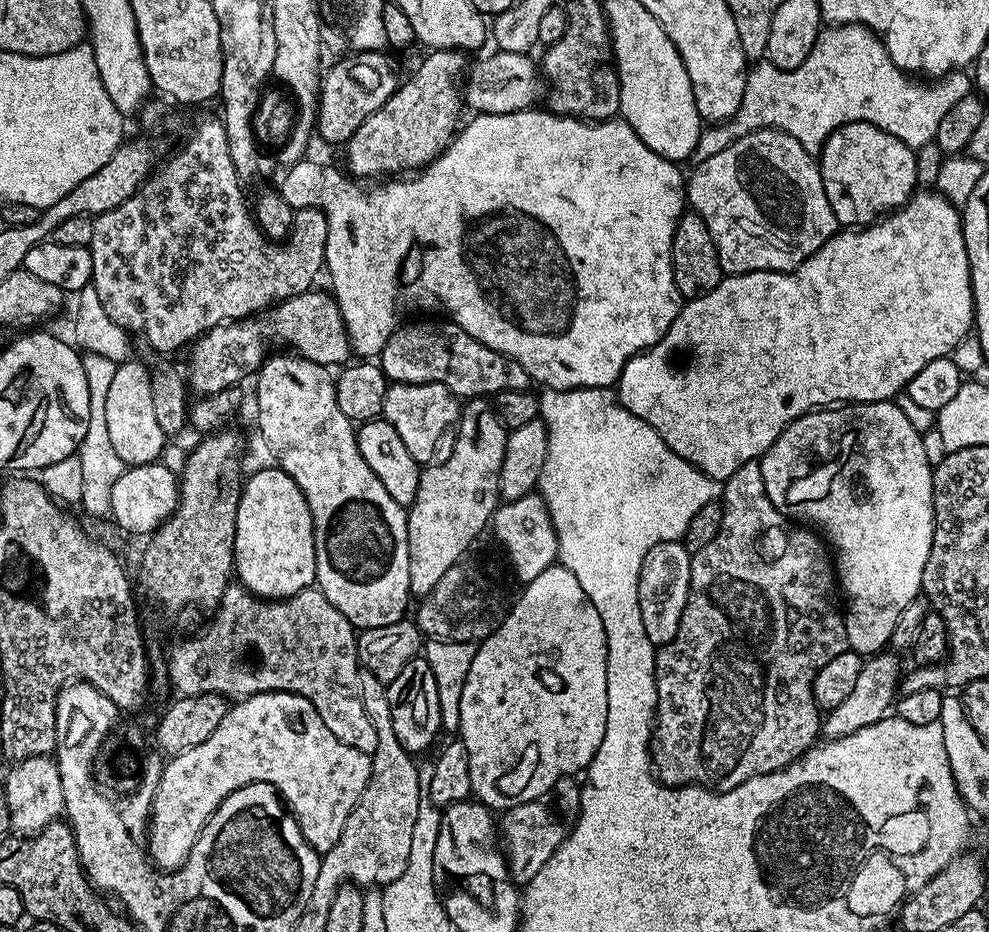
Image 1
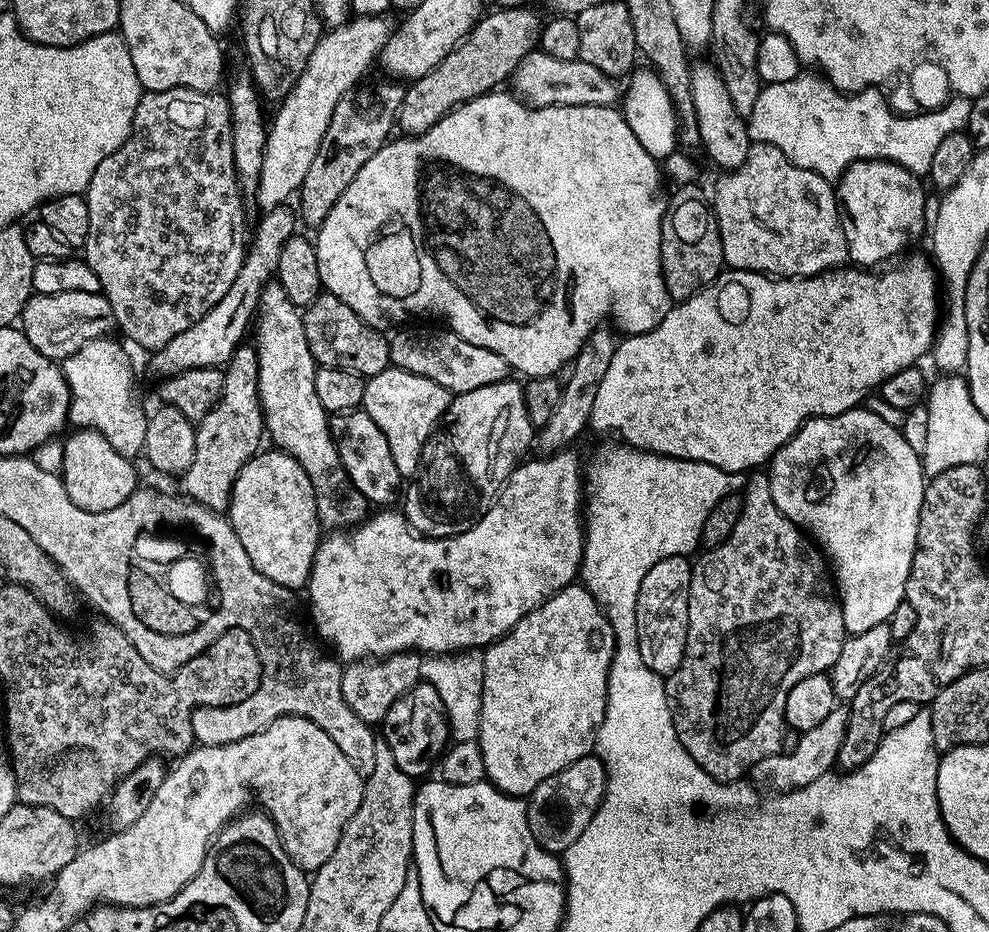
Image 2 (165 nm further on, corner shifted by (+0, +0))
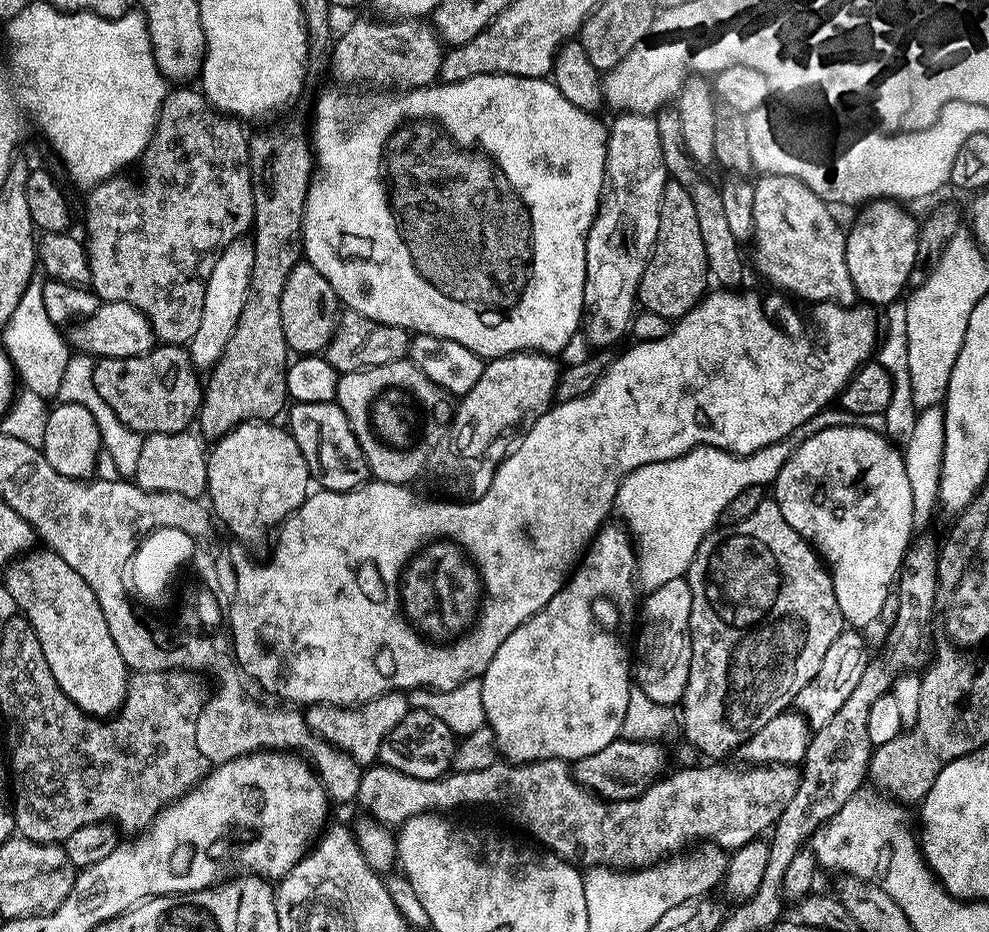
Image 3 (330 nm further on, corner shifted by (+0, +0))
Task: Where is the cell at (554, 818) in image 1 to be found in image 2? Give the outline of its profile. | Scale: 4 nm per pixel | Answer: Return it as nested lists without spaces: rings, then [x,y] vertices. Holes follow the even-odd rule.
[[[595,754],[578,758],[578,762],[570,762],[558,774],[538,782],[538,786],[527,797],[528,821],[530,830],[534,830],[534,838],[538,838],[540,845],[547,852],[562,854],[574,842],[578,842],[582,830],[590,826],[590,818],[598,810],[604,797],[608,775],[604,763]]]

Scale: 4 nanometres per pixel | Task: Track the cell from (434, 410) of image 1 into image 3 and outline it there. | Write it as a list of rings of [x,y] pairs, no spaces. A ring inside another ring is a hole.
[[[407,358],[361,372],[343,373],[335,398],[335,403],[339,404],[350,422],[350,430],[354,430],[354,438],[358,438],[358,446],[366,458],[369,473],[382,482],[405,486],[411,485],[411,480],[423,473],[434,446],[444,439],[450,423],[450,404],[448,408],[447,402],[440,387],[430,382],[430,378],[426,378],[426,374],[422,374],[422,370],[415,368]]]

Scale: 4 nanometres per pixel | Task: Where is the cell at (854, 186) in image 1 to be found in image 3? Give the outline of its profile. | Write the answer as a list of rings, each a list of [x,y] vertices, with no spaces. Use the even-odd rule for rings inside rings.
[[[873,200],[859,209],[856,225],[845,235],[846,270],[850,270],[850,282],[854,282],[857,297],[869,306],[887,306],[905,295],[908,275],[918,254],[918,222],[895,200]]]

